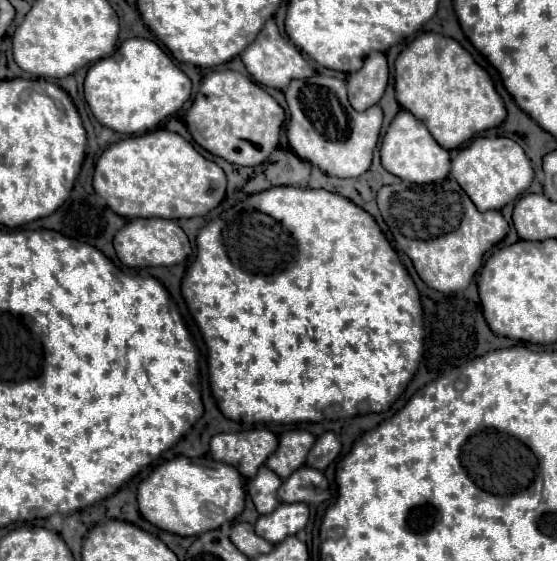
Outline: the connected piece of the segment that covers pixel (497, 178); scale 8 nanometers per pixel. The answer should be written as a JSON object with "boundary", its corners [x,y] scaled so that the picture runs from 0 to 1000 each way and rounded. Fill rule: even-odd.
{"boundary":[[[856,244],[835,266],[813,273],[810,316],[831,330],[831,340],[853,358],[856,373],[899,373],[925,358],[957,323],[953,287],[932,255],[910,244]]]}

